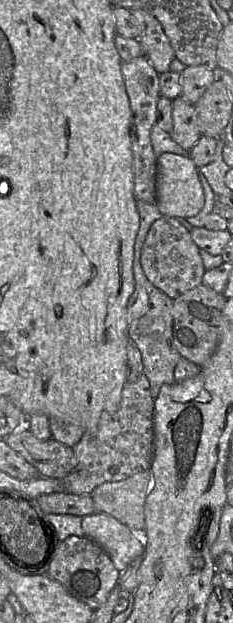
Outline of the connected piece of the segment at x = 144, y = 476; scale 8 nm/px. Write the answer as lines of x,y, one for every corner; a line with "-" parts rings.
150,470
127,479
106,482
90,496
97,512
108,514
142,536
145,530
144,505
153,482

